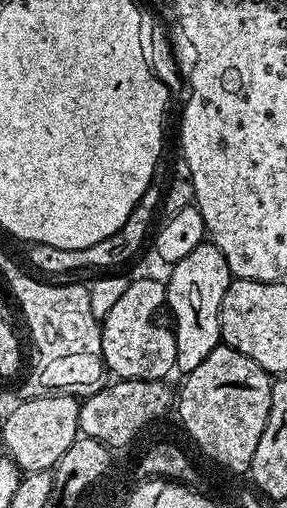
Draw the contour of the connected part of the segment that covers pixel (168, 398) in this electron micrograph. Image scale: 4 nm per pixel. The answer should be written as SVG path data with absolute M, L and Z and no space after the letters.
M167 380L159 381L126 381L115 382L117 385L108 385L88 398L83 398L80 406L80 433L86 437L93 437L108 446L109 450L116 451L123 445L128 445L151 421L164 417L168 408L174 405L174 389L167 384Z

